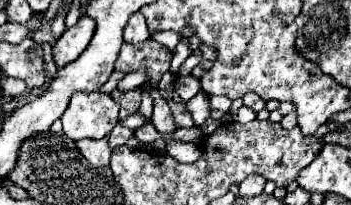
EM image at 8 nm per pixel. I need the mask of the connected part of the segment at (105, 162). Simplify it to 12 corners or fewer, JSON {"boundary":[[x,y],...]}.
{"boundary":[[107,136],[79,140],[77,148],[93,166],[109,166]]}

